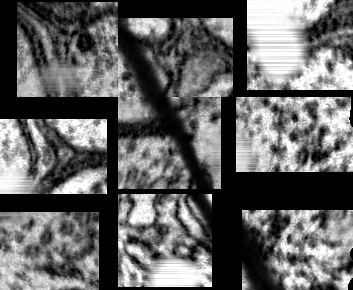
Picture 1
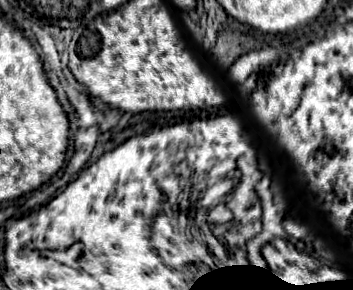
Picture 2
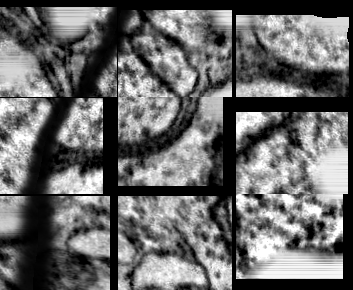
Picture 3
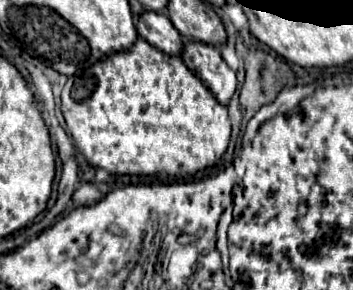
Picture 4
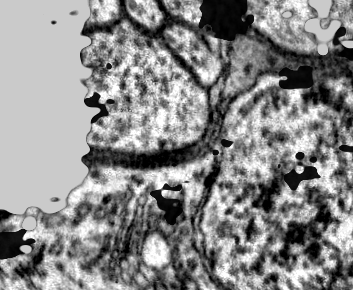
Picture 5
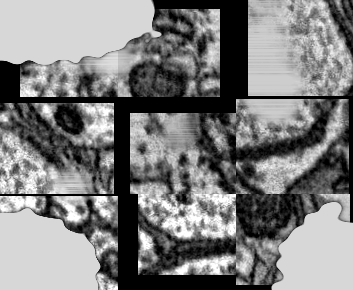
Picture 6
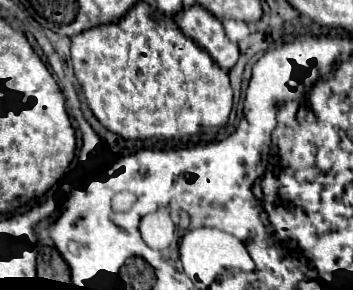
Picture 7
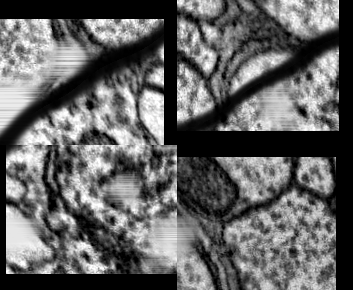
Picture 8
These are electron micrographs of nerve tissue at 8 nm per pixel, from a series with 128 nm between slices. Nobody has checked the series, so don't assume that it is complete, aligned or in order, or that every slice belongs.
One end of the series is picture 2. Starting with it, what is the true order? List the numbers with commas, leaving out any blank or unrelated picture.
2, 4, 5, 1, 8, 7, 3, 6

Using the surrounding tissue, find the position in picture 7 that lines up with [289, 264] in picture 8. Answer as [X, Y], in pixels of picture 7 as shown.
[133, 84]

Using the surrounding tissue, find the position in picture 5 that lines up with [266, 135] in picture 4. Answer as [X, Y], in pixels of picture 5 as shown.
[245, 120]

